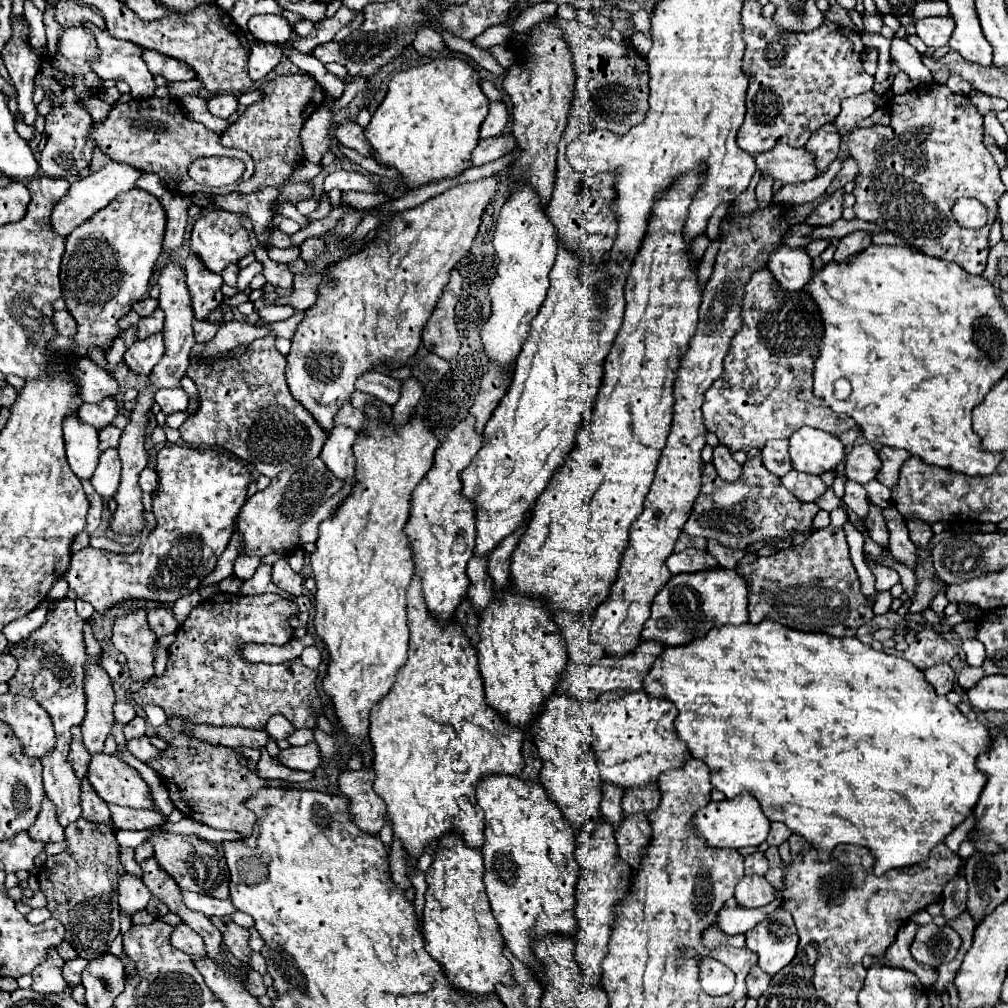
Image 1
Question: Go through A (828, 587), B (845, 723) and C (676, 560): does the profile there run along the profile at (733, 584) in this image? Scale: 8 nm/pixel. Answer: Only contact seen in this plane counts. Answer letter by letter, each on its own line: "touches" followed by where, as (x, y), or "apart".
A: touches (746, 590)
B: touches (706, 634)
C: touches (696, 571)

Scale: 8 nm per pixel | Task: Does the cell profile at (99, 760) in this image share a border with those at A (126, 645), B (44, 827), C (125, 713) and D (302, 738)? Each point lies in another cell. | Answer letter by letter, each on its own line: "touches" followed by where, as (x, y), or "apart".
A: apart
B: apart
C: apart
D: apart

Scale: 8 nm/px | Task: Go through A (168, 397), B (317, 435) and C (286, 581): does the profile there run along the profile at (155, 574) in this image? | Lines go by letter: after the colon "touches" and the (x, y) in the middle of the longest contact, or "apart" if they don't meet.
A: apart
B: touches (190, 444)
C: apart

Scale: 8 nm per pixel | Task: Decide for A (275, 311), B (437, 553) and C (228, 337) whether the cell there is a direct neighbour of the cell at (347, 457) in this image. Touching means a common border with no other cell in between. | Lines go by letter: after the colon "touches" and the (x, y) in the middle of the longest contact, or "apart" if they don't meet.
A: apart
B: apart
C: apart

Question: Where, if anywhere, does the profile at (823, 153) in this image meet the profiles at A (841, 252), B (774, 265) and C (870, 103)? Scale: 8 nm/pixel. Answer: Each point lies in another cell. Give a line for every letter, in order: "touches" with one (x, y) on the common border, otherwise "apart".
A: apart
B: apart
C: touches (837, 128)

